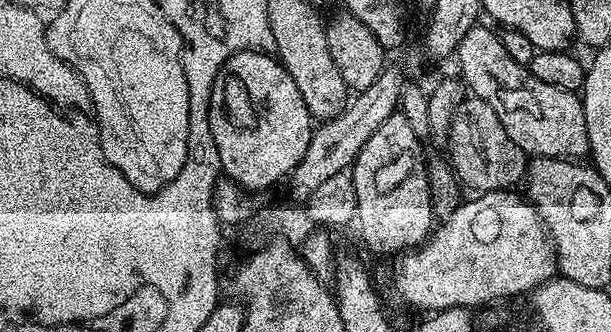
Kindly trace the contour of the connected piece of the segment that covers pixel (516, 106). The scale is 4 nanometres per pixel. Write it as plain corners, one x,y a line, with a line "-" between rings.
475,25
468,29
456,52
457,74
469,94
492,105
504,129
508,129
508,137
512,137
512,141
516,141
527,156
585,160
590,155
590,142
581,98
575,92
548,85
548,81
540,81
540,77
530,72
527,64
512,61
512,57
508,57
508,49
504,49
499,32
482,26

